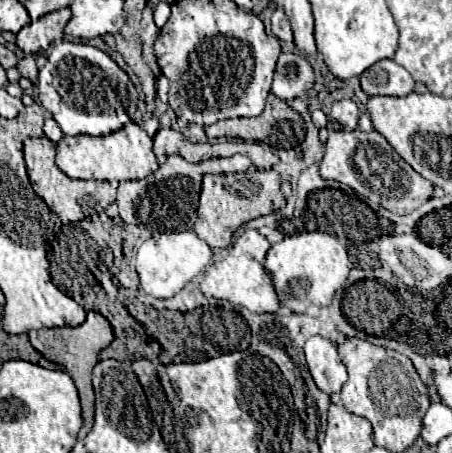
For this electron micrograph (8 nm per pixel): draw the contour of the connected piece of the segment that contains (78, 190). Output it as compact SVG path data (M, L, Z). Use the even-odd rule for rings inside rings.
M41 136L41 138L27 138L23 142L23 152L25 152L25 162L27 162L27 174L29 174L29 180L31 180L31 186L33 190L45 200L45 204L49 206L49 210L53 210L63 224L69 224L69 222L79 222L79 220L85 220L87 216L91 216L97 208L97 202L99 202L99 188L97 188L97 182L95 180L73 180L69 176L65 176L57 164L55 164L55 144Z

